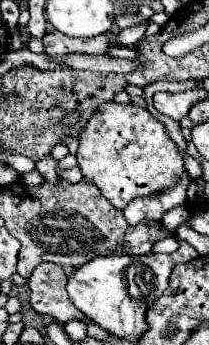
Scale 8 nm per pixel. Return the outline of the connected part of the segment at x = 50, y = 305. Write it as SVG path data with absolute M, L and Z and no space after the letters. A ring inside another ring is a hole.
M57 264L37 266L37 270L33 270L29 278L31 306L41 314L55 318L61 324L73 318L85 318L69 300L65 286L67 286L67 276L61 266Z

